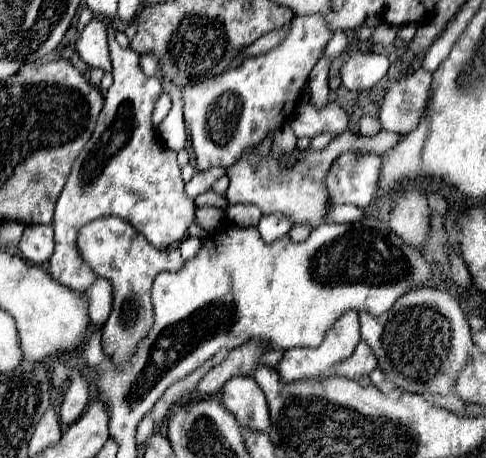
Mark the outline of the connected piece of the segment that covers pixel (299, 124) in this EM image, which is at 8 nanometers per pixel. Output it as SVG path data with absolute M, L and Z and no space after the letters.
M313 102L299 104L293 118L291 118L291 128L297 138L301 136L317 136L321 132L331 132L331 134L341 134L347 130L347 114L337 102L327 102L325 108L313 106Z

